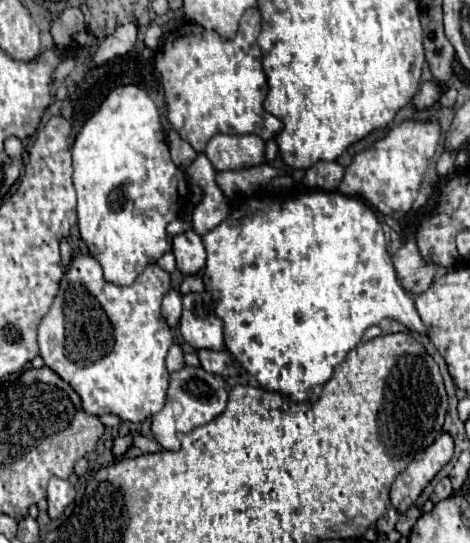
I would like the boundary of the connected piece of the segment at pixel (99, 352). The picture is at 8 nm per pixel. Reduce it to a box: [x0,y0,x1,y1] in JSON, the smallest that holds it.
[39,253,173,423]

